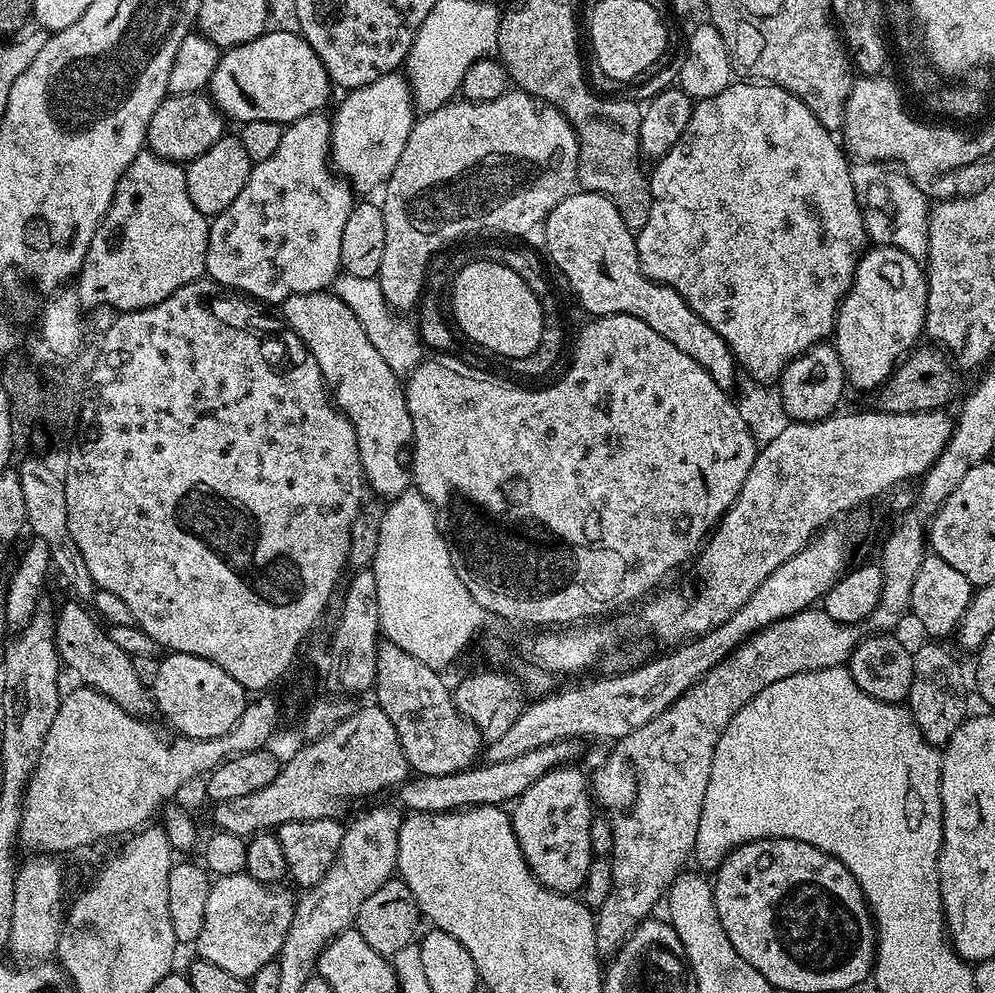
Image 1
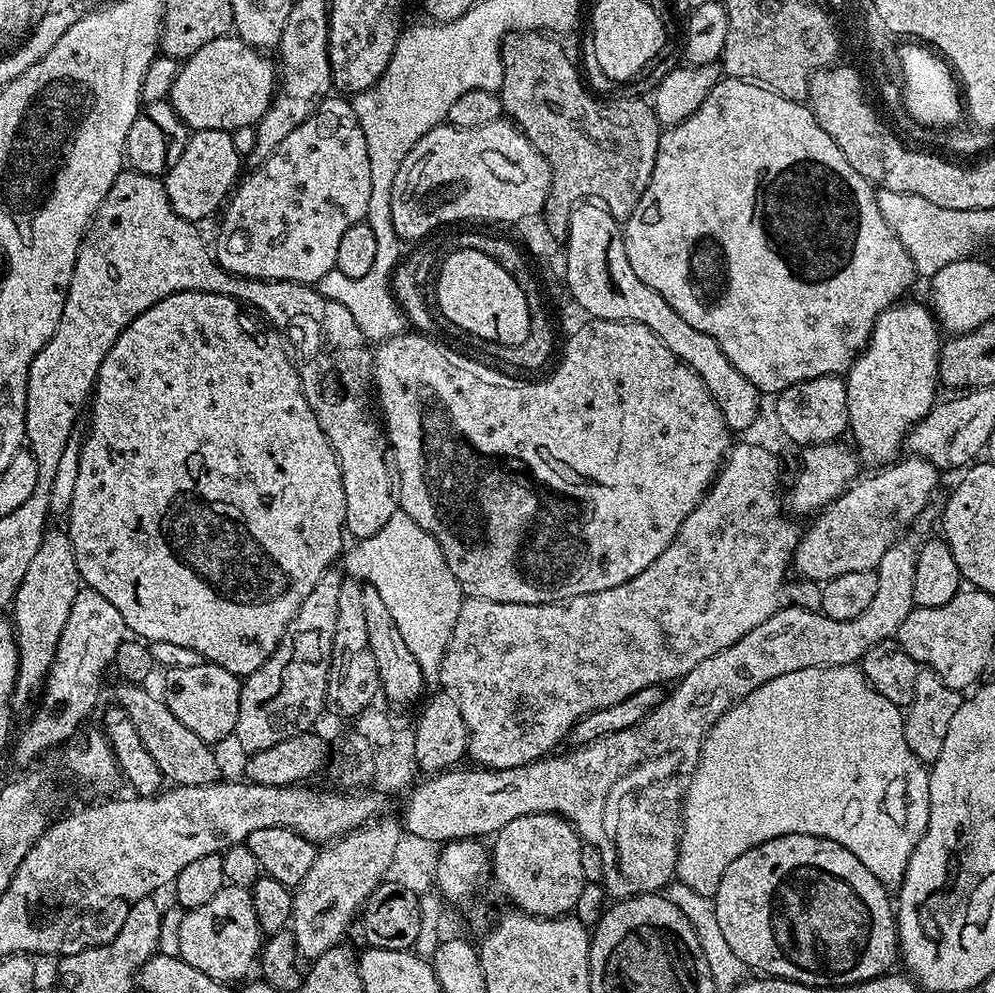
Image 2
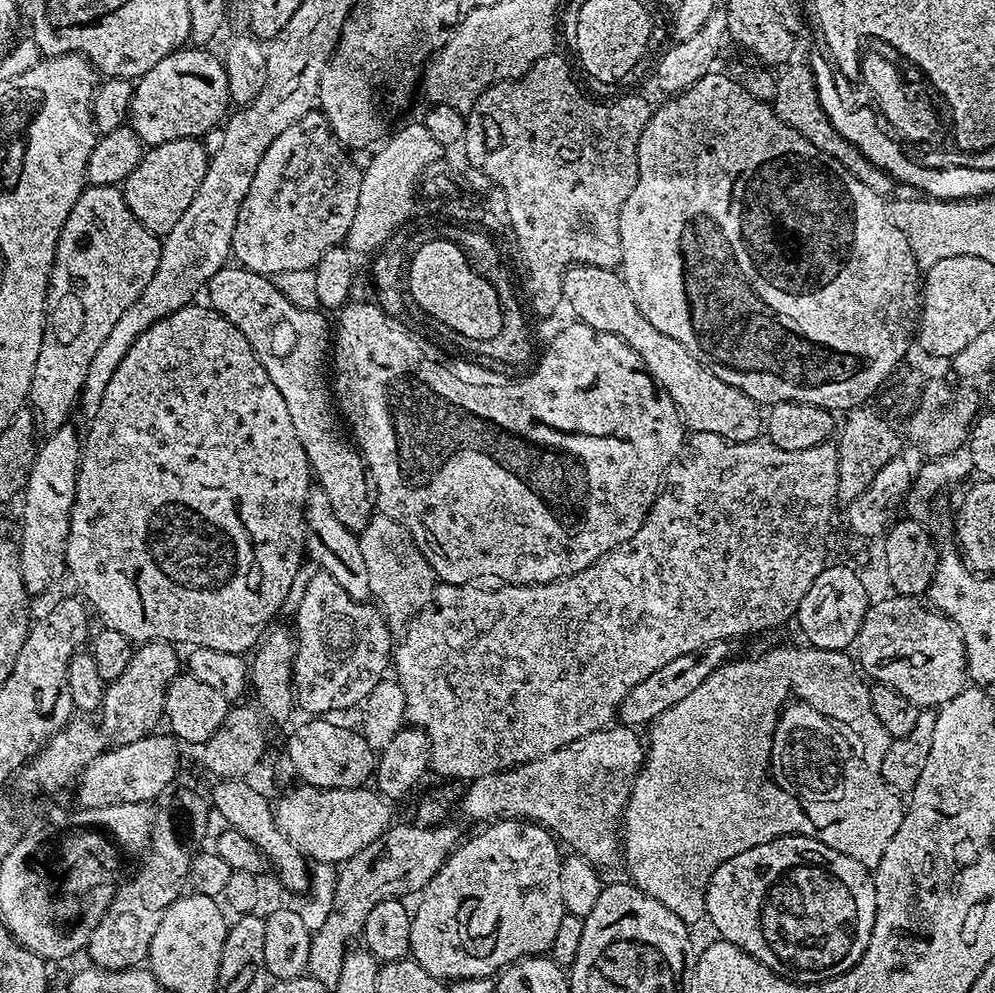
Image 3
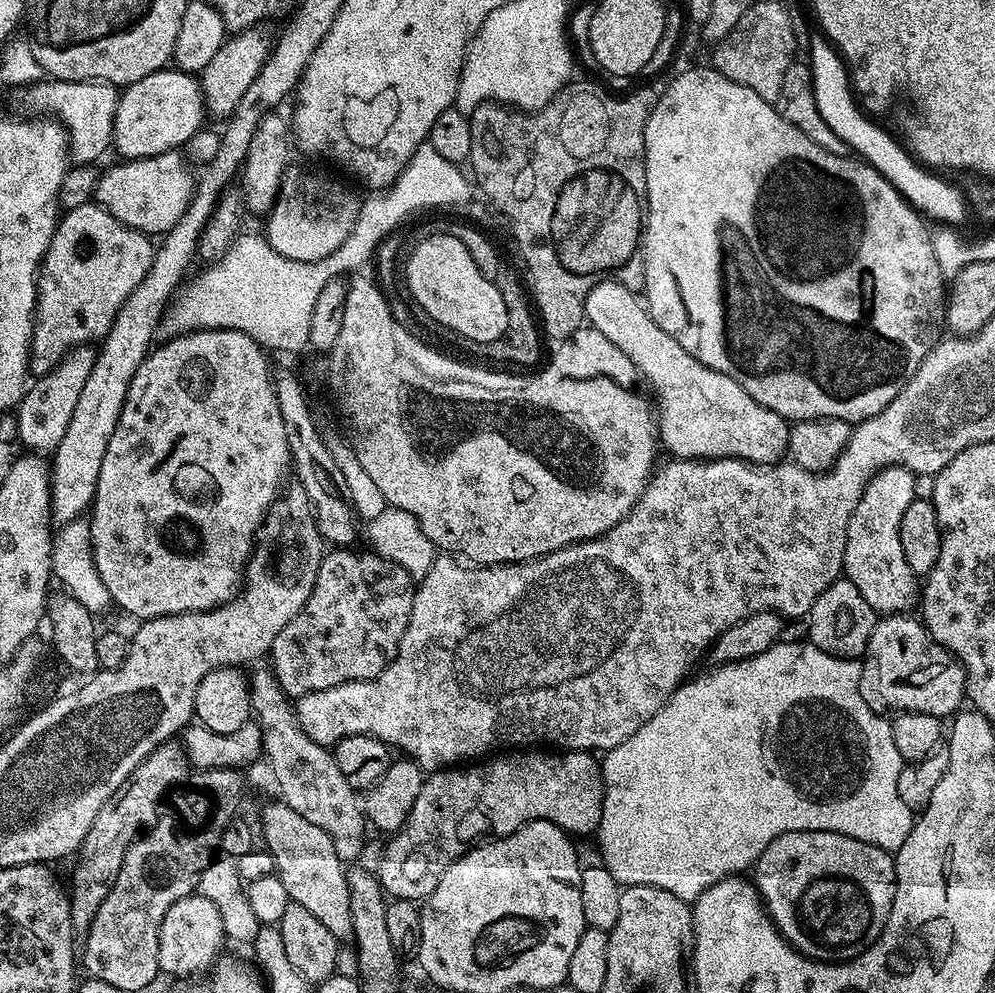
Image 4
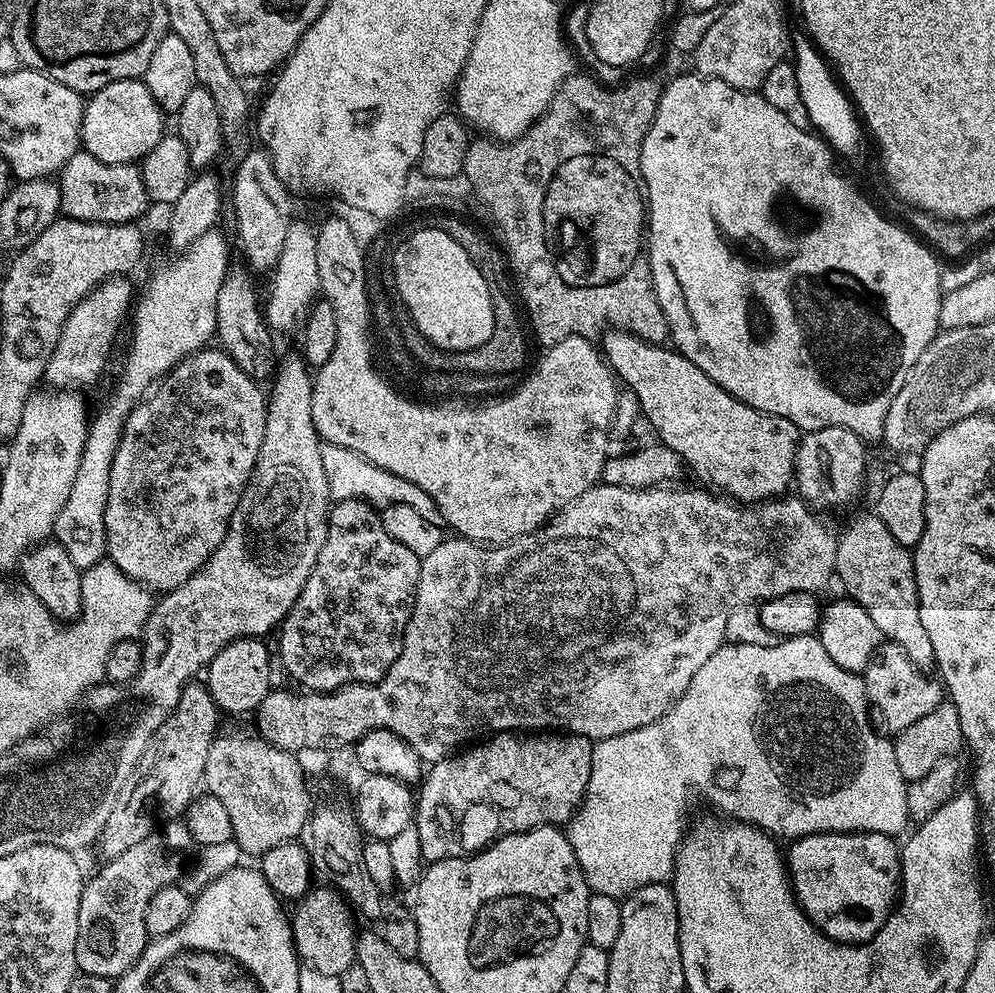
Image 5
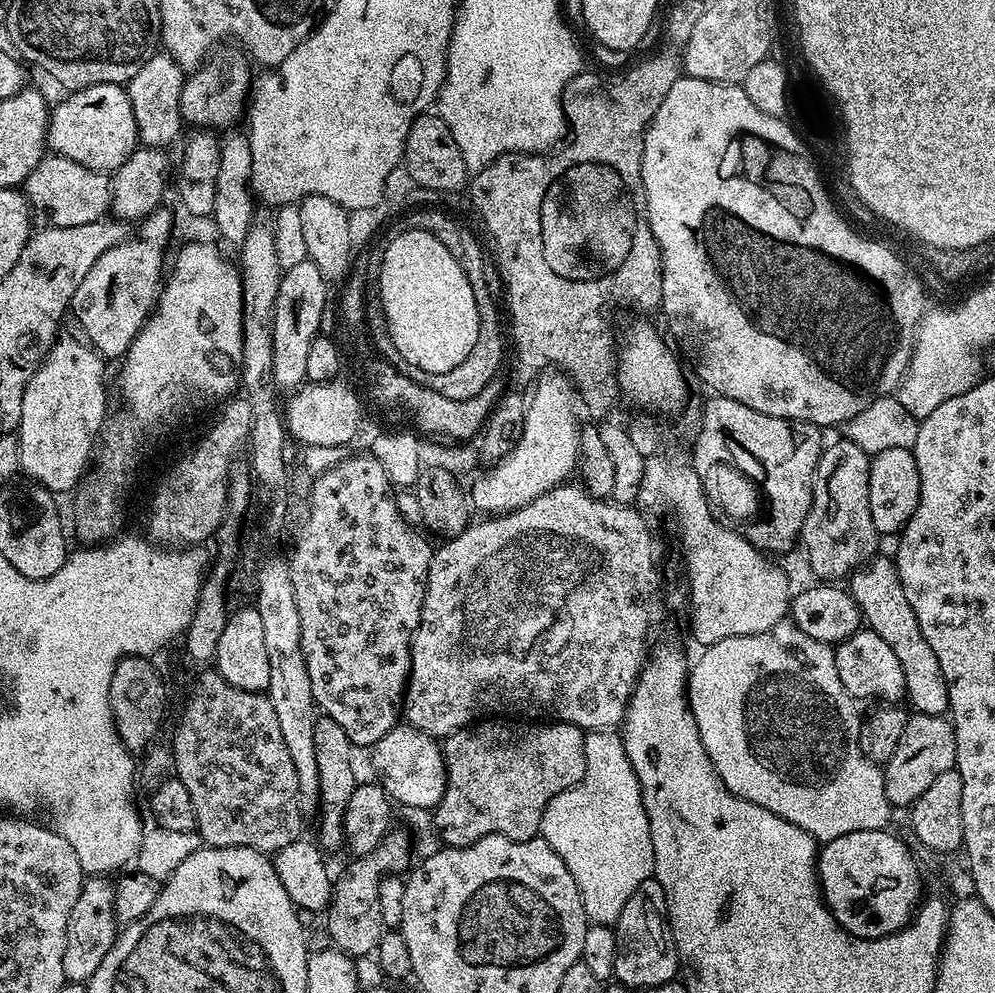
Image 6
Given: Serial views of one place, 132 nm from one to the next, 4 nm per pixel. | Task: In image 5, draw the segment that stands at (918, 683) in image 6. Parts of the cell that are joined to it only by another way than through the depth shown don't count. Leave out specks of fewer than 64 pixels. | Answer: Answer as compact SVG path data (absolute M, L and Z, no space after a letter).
M868 510L865 516L860 516L845 532L839 533L836 541L836 570L835 575L840 576L844 583L847 595L866 614L870 614L870 619L874 621L874 626L878 626L881 637L885 641L902 646L906 658L914 662L914 666L921 670L928 670L935 665L934 646L930 646L930 637L926 634L926 629L922 627L922 618L918 615L918 590L916 589L916 579L914 578L914 562L909 549L902 547L886 530L886 522L876 516L875 511Z

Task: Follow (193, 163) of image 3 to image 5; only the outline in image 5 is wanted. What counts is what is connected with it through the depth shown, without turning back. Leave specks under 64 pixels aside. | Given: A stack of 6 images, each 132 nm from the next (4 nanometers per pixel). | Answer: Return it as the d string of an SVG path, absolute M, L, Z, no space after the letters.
M79 150L64 163L58 173L62 202L60 211L69 220L99 224L131 224L150 208L148 191L136 164L98 162L94 154Z

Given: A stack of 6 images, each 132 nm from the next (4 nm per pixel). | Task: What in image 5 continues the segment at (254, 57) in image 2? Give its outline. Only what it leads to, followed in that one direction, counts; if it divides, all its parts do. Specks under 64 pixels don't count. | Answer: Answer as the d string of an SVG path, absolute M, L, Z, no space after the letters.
M143 79L110 82L110 86L102 86L102 90L87 97L81 118L80 143L83 151L94 154L98 162L136 164L166 135L164 119L164 109L158 106Z

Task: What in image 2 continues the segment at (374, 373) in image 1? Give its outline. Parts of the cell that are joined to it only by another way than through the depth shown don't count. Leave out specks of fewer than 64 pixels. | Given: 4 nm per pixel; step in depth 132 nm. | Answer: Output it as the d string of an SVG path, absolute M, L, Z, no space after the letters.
M254 280L251 281L250 288L252 288L252 304L257 308L255 311L277 333L283 334L286 340L288 335L287 343L294 353L294 363L300 373L306 402L310 402L310 410L314 410L314 418L318 418L318 426L322 426L322 434L326 434L338 458L342 474L342 490L346 494L344 526L347 535L356 540L370 538L378 534L378 530L382 530L382 526L386 526L386 522L390 522L390 518L398 510L398 500L394 495L394 480L390 475L388 438L374 408L372 413L372 408L368 405L374 400L372 379L374 352L370 342L358 330L354 314L350 314L346 306L327 300L323 291L315 287L295 284L293 280Z

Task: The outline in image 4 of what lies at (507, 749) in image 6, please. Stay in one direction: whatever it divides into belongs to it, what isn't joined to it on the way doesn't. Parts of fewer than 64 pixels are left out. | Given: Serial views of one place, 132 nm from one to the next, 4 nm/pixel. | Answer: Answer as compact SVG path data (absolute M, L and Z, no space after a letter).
M516 750L511 754L493 755L483 762L473 763L471 766L453 766L443 770L436 770L431 774L425 775L422 790L418 790L418 798L414 798L414 806L410 810L406 822L396 831L391 839L389 839L392 841L387 841L387 843L383 845L383 852L379 860L378 879L381 886L384 887L385 893L387 893L389 897L397 900L411 900L413 902L423 901L425 897L427 897L430 889L434 886L438 886L438 878L442 878L442 874L446 874L446 870L456 861L456 858L464 855L464 853L467 852L469 848L473 847L481 838L509 836L510 834L514 834L522 826L526 826L535 820L548 820L552 824L557 824L559 828L563 828L565 832L575 834L577 837L579 837L578 835L588 836L591 832L593 835L593 833L599 829L600 819L602 818L602 806L606 799L606 780L602 775L601 761L599 759L596 761L596 758L597 757L591 752L564 750L557 754L552 750Z

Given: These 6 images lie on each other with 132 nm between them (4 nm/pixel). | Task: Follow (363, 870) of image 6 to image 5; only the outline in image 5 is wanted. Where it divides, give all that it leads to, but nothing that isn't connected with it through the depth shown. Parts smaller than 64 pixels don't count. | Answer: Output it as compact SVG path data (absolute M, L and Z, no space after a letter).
M320 886L324 888L313 887L308 895L303 897L295 905L296 913L291 913L292 921L292 940L296 943L296 954L307 967L320 971L322 974L343 977L344 972L349 966L356 963L356 938L358 928L352 925L353 909L348 900L340 895L335 888L331 886Z

